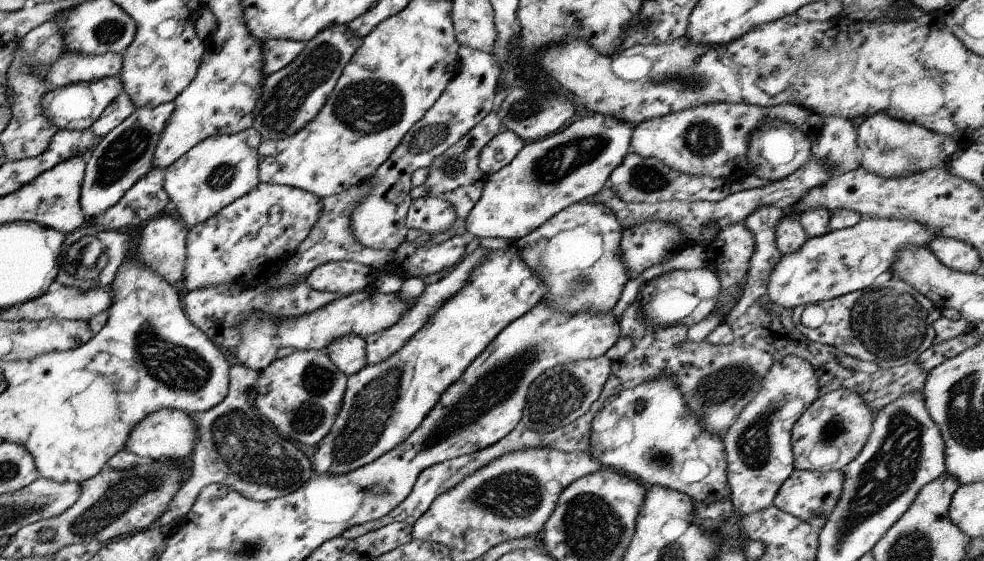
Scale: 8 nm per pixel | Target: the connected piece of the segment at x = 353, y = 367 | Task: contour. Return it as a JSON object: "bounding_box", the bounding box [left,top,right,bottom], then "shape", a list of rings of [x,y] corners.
{"bounding_box":[322,334,366,377],"shape":[[[347,334],[333,340],[322,351],[345,377],[366,366],[365,342],[363,337],[355,334]]]}

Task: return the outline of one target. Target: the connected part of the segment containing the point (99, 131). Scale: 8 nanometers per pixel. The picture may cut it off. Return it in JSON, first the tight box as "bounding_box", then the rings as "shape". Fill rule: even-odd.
{"bounding_box":[90,91,135,138],"shape":[[[122,91],[115,100],[111,100],[111,102],[103,108],[103,113],[99,114],[95,122],[91,124],[90,130],[93,134],[101,138],[111,132],[113,128],[116,128],[127,116],[130,116],[133,110],[135,110],[133,102],[131,102],[129,96]]]}

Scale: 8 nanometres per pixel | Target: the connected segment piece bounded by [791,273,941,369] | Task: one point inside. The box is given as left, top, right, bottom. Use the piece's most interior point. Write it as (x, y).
(888, 323)

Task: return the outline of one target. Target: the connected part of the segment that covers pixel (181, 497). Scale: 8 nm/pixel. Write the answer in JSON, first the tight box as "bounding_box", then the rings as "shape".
{"bounding_box":[158,365,314,526],"shape":[[[242,365],[229,366],[225,398],[207,411],[188,414],[197,432],[191,450],[191,474],[179,492],[175,492],[175,496],[169,500],[167,510],[159,516],[158,526],[176,525],[183,520],[199,492],[212,483],[236,491],[247,499],[267,501],[294,492],[311,478],[314,472],[311,462],[298,450],[297,445],[273,432],[255,412],[250,395],[257,374],[257,371]]]}

